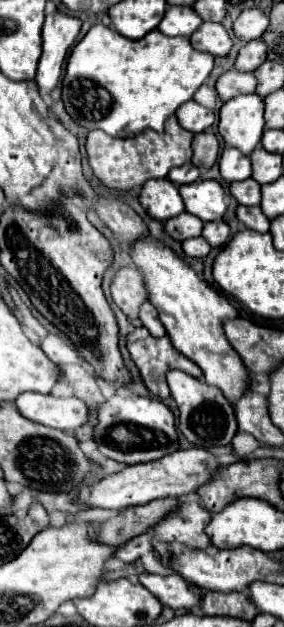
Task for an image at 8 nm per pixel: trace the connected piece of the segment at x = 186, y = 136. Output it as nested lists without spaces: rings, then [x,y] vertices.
[[[171,116],[167,118],[163,134],[147,128],[141,134],[131,136],[131,138],[113,138],[105,134],[103,130],[91,130],[87,134],[85,148],[87,148],[87,160],[93,174],[107,188],[131,190],[131,188],[143,186],[151,178],[165,178],[173,166],[181,166],[189,162],[193,156],[191,140],[193,140],[193,134],[181,128],[177,118]]]

